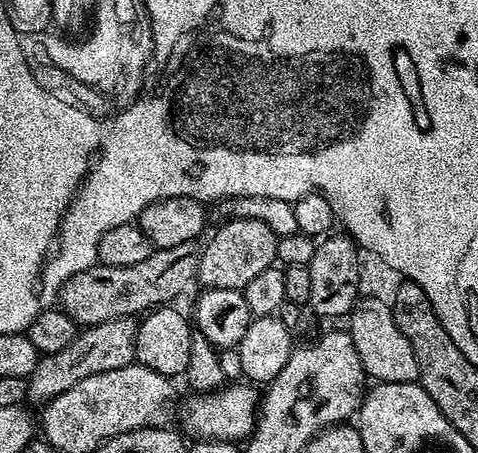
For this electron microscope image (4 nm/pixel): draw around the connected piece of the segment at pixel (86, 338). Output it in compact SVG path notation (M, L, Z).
M122 316L109 322L92 324L84 327L75 335L73 342L65 346L65 350L57 350L57 354L40 355L33 374L27 377L28 401L42 405L54 399L55 396L65 393L83 378L93 374L104 373L107 370L116 370L135 360L135 330L137 324L132 317Z

